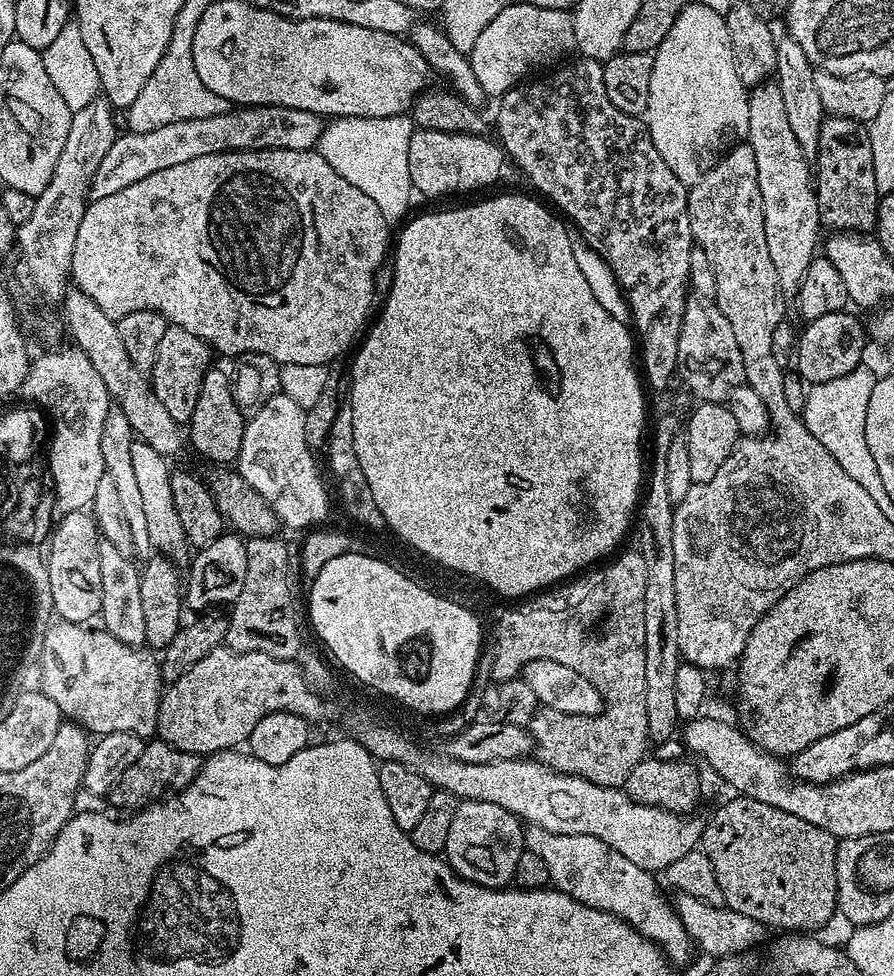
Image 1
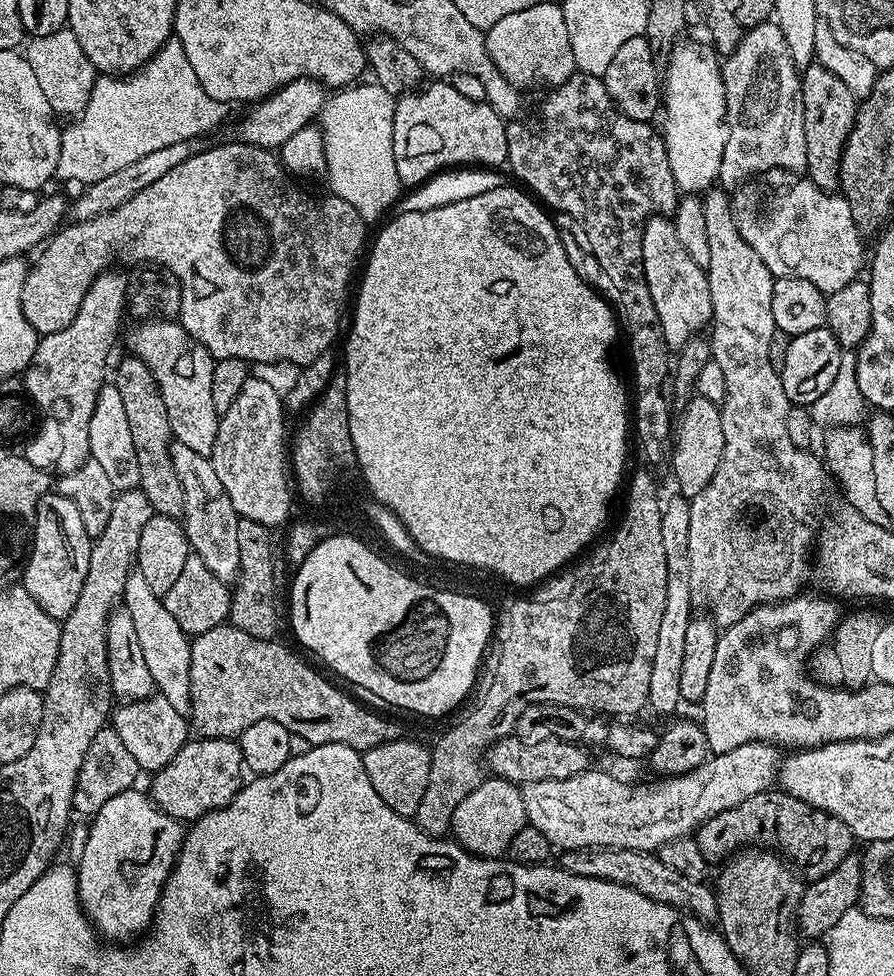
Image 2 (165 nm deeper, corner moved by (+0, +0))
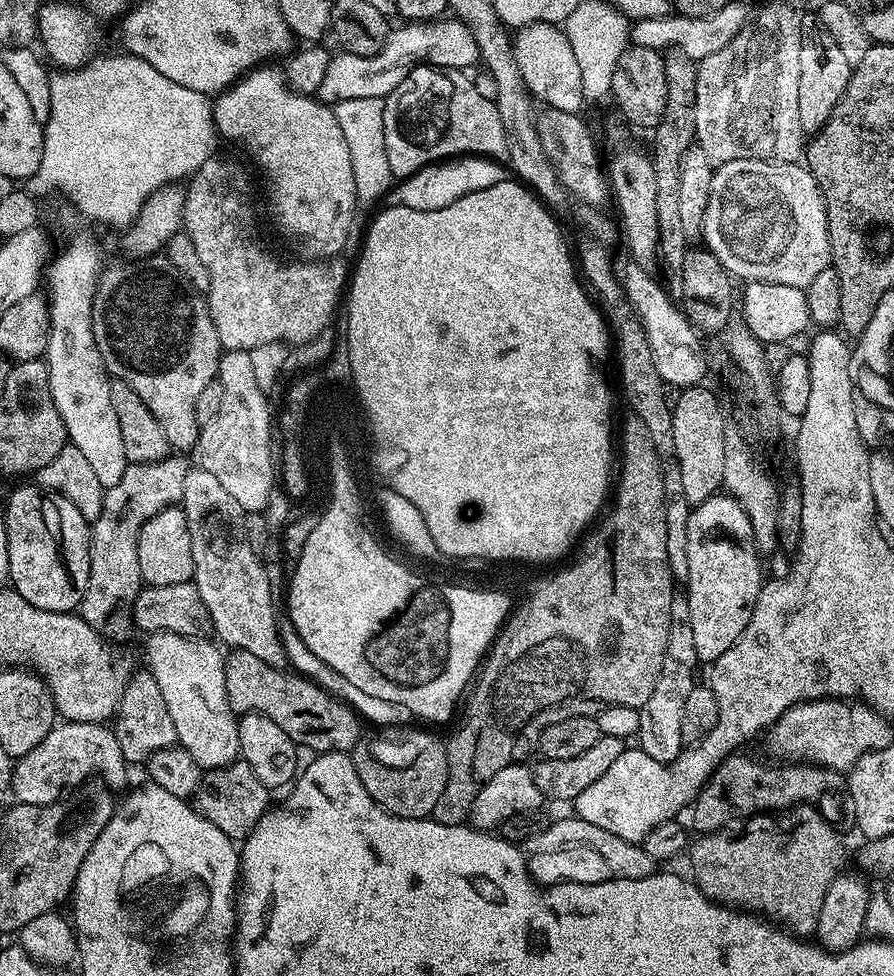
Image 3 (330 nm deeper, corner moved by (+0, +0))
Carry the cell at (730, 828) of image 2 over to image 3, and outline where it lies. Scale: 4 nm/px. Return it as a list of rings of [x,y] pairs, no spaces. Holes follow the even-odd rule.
[[[744,754],[727,756],[712,771],[704,789],[696,795],[690,813],[697,833],[716,832],[719,828],[729,827],[749,816],[776,814],[797,806],[818,809],[833,826],[840,826],[843,820],[853,819],[854,798],[851,797],[845,773],[807,762],[763,764],[760,760],[740,755]]]

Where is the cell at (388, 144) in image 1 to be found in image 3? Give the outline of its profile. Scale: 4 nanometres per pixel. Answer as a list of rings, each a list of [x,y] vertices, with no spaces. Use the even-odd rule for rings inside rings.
[[[350,98],[335,105],[338,126],[346,137],[350,150],[350,166],[354,166],[354,186],[357,201],[383,201],[394,184],[390,161],[386,158],[386,138],[384,137],[384,101],[378,98]]]

